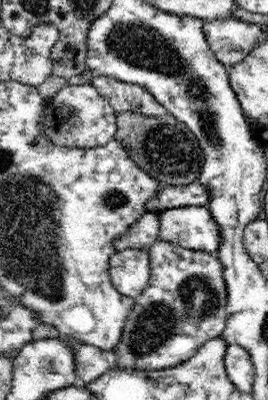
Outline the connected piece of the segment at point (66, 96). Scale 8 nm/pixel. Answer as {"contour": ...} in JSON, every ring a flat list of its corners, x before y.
{"contour":[[91,84,69,85,46,103,40,115,41,135,47,143,64,148,93,148,106,145,117,133,117,112]]}

